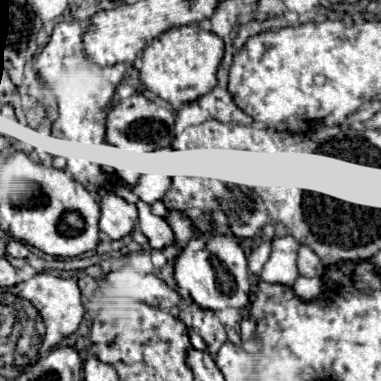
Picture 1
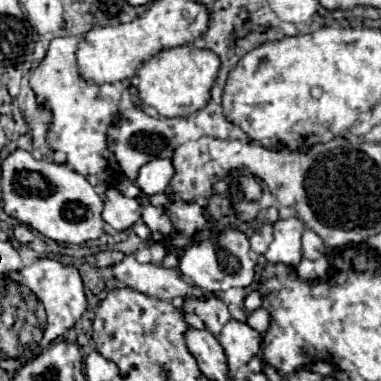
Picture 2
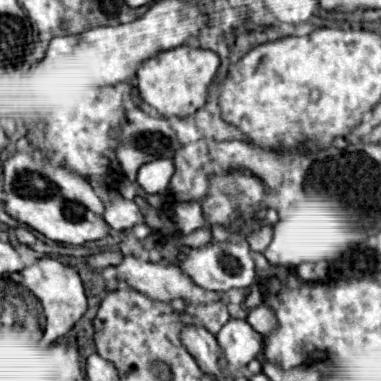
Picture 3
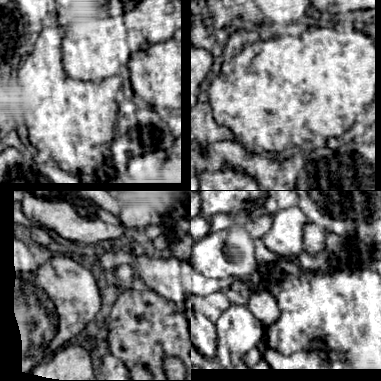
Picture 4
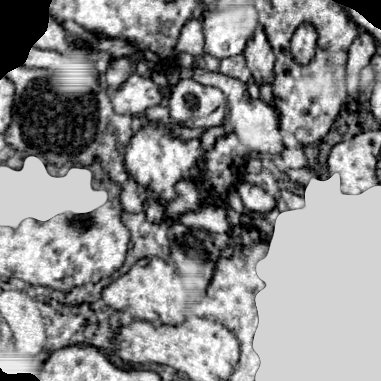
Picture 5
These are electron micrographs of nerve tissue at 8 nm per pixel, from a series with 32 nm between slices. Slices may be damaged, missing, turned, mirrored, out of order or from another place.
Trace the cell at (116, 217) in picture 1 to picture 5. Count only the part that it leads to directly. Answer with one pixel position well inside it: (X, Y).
(255, 198)

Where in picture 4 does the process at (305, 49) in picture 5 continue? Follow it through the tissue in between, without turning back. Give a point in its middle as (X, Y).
(175, 367)

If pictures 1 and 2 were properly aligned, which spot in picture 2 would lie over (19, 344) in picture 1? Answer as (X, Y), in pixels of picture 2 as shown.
(21, 335)

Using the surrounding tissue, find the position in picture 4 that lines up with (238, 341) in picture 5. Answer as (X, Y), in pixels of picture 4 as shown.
(67, 78)

